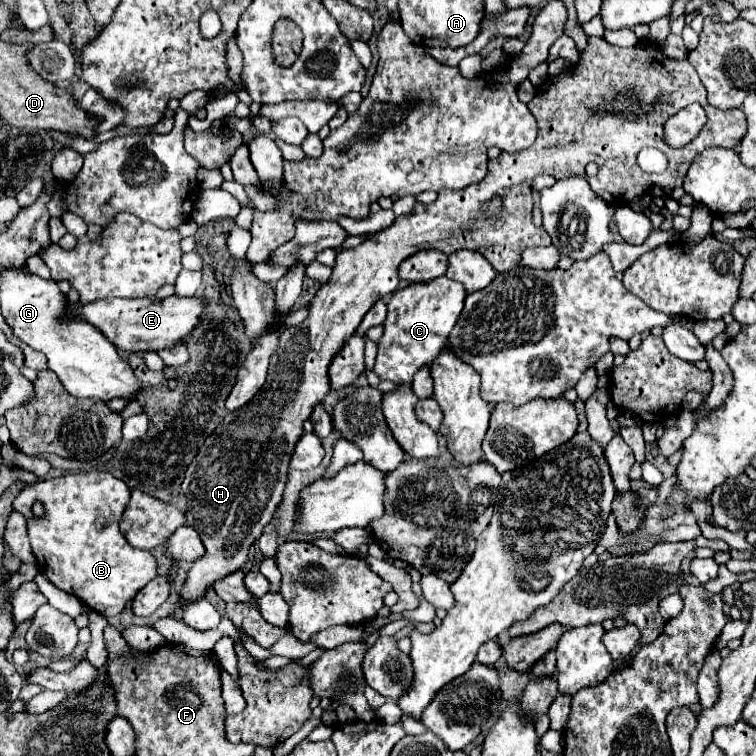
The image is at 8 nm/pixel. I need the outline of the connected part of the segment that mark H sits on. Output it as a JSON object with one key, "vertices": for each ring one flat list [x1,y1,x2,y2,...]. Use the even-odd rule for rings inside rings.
{"vertices":[[589,38,589,46,583,52,581,64,571,66,569,70,561,72,555,78,549,78,535,94,535,98,529,102,531,114,537,118,539,134,531,148,519,150,515,154,501,152,497,160,489,160,487,176,479,184,471,184,463,190,439,190,439,198,431,204,417,204,413,212,399,216,389,228,371,234,363,244,355,248,345,248,337,254,337,264,333,268,333,274,327,284,321,286,317,296,313,298,313,304,309,304,311,314,305,322,297,326,289,326,281,334,281,344,275,356,271,356,271,366,267,374,267,382,261,388,255,398,225,416,225,420,215,428,215,432,203,442,193,462,187,466,185,480,183,480,183,492,187,496,187,516,191,518,191,526,199,532,205,554,193,562,189,570,189,578,181,590,181,602,197,600,205,594,207,588,219,576,227,576,227,572,235,572,235,568,241,568,247,562,249,546,263,534,263,528,271,522,273,512,277,504,281,502,283,488,287,482,287,468,291,460,291,448,295,448,295,440,303,434,303,422,311,416,313,406,323,400,323,396,331,390,329,388,329,376,327,368,331,364,331,358,339,348,345,344,345,340,357,330,363,316,369,312,369,308,381,300,383,296,391,294,399,286,399,264,413,256,419,250,437,248,445,254,453,254,455,250,467,248,481,252,497,272,511,270,519,264,519,252,527,246,549,246,551,238,543,228,537,228,533,224,533,196,531,196,531,182,537,174,551,174,557,180,579,176,585,178,593,192,603,198,607,204,613,206,627,206,651,188,661,188,665,194,669,194,673,188,683,184,683,178,693,162,693,158,711,146,723,146,723,148,735,148,739,140,743,138,743,132,747,132,747,120,739,108,733,110,719,110,707,104,707,92,691,64,687,60,671,60,665,58,659,52,659,46,635,46,627,50,619,50,619,56,615,56,613,46,607,44,605,38],[699,102,709,116,709,122,701,130,701,134,687,144,681,150,669,148,663,142,663,124,669,120,675,112,685,108,685,104],[653,146,667,154,669,170,663,174,647,174,637,164,637,154,641,148],[589,162,595,162,599,166,599,172,595,176,585,174,585,166]]}

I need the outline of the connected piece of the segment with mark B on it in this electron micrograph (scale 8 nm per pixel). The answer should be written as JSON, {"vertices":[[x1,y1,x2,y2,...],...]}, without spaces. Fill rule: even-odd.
{"vertices":[[91,470,83,474,63,474,51,480,41,480,31,486,25,486,21,494,13,502,13,510,21,512,27,518,27,530,33,554,37,558,39,572,45,574,57,588,61,588,67,594,77,596,81,602,85,602,91,610,103,614,105,618,117,616,123,612,125,604,133,600,133,596,157,576,157,564,151,552,147,550,135,550,127,544,125,536,119,532,119,520,129,504,131,492,123,480,111,476,105,470],[39,500,45,506,45,514,41,518,35,518,31,506]]}

